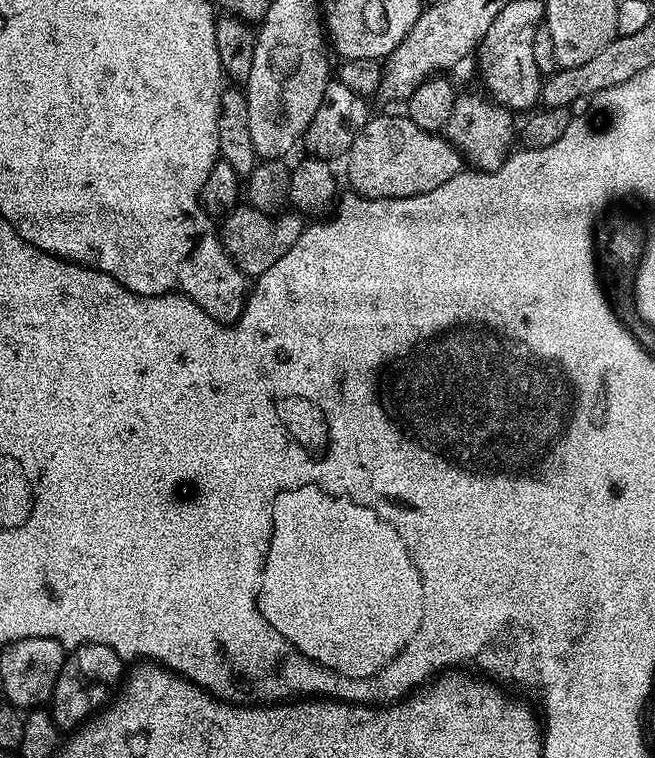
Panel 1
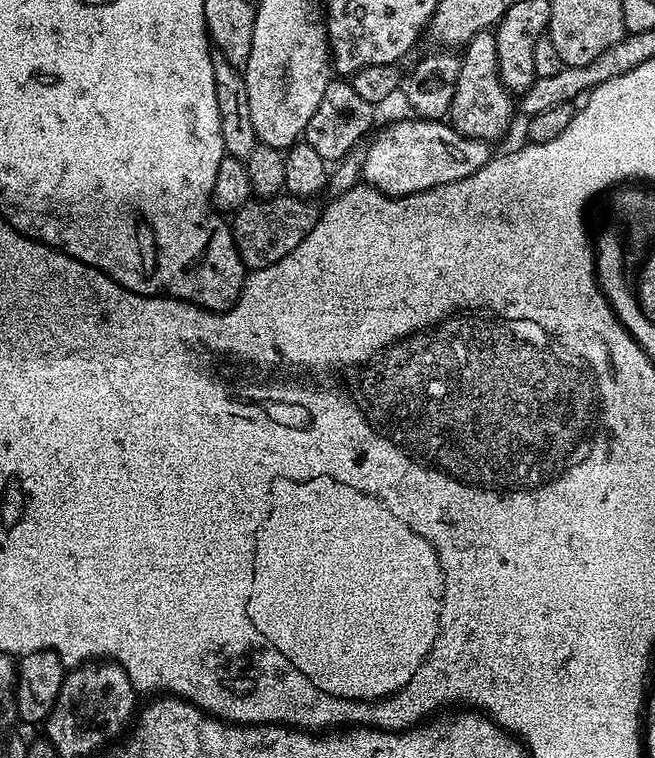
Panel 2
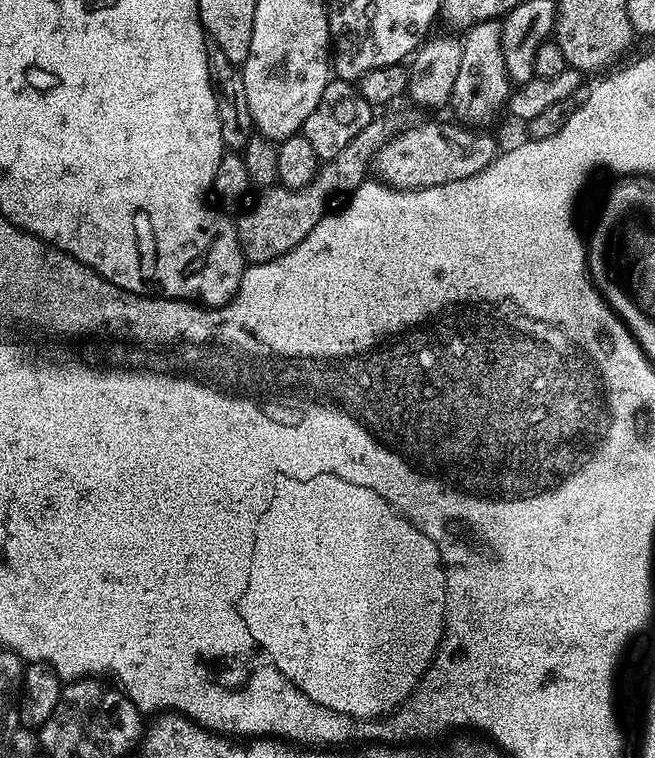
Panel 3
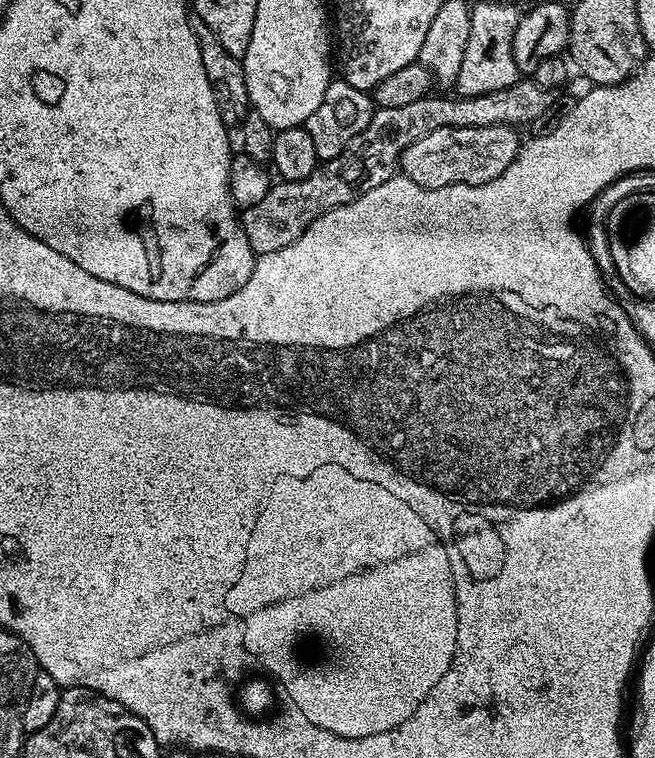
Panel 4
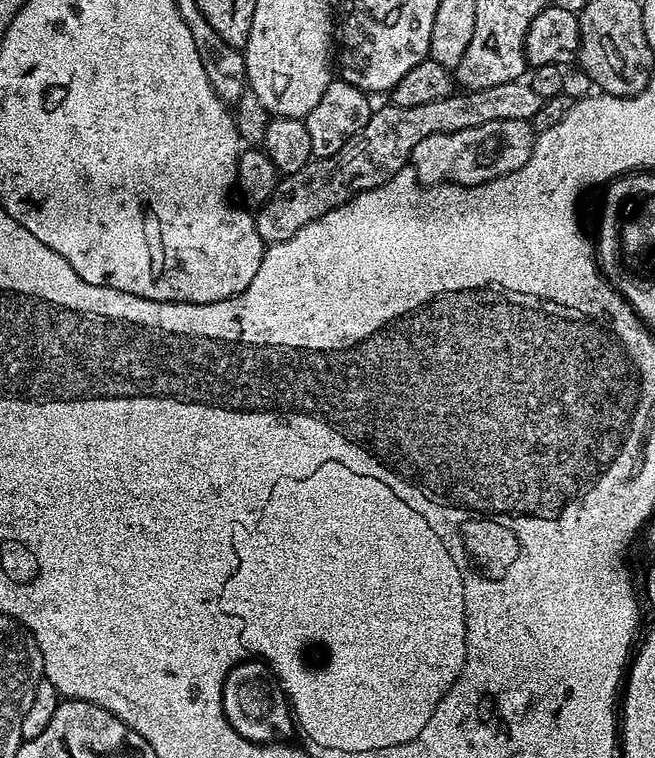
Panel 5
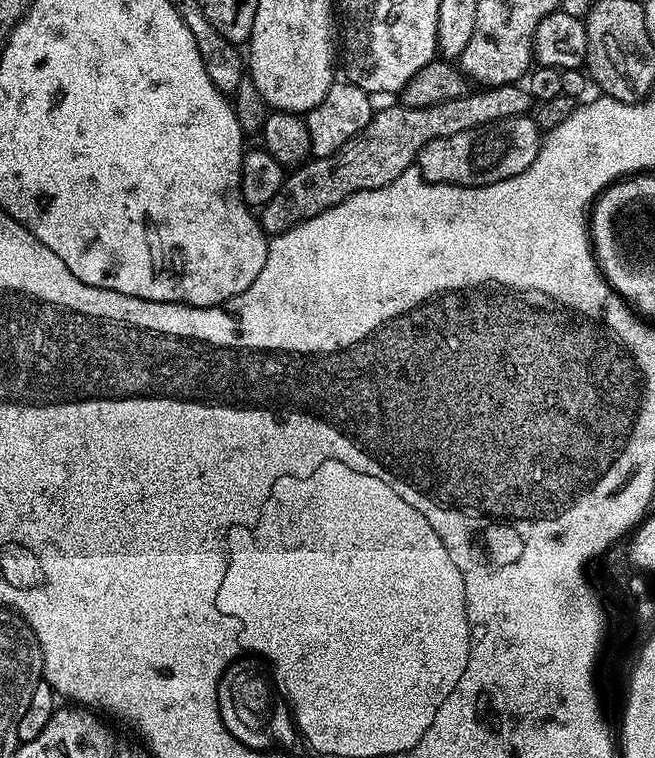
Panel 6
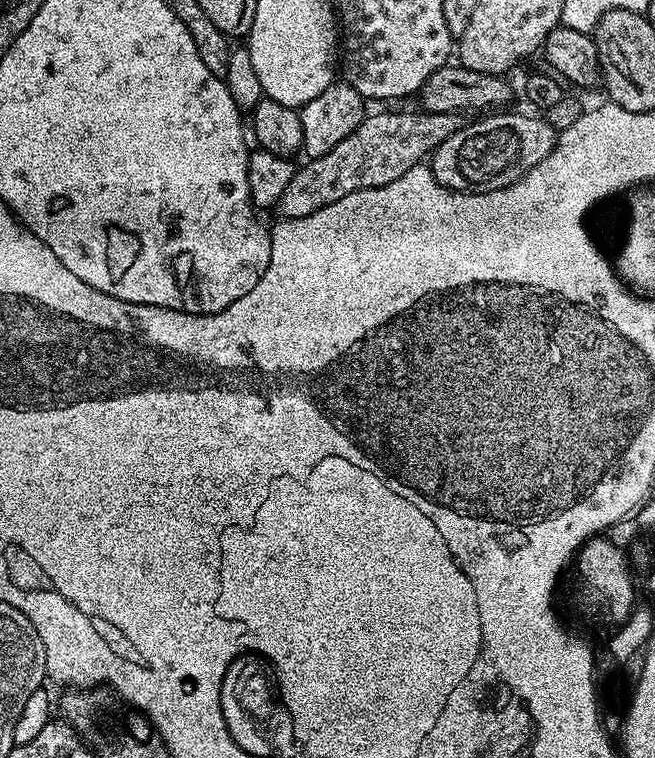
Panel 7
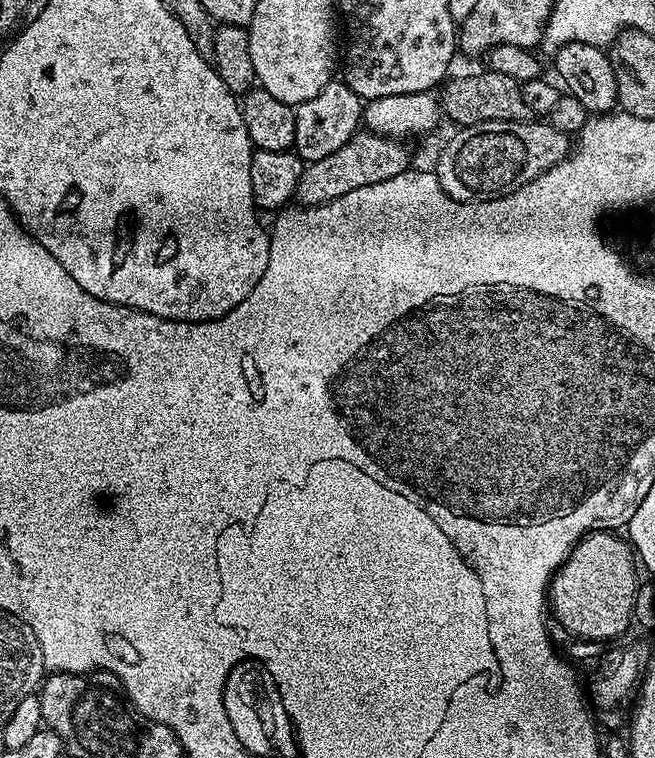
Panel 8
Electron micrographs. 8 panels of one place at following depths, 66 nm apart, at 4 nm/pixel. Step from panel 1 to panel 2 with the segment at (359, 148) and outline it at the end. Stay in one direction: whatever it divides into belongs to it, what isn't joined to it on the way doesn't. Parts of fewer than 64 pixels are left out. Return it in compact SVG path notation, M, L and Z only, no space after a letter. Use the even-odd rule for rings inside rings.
M411 119L400 120L380 133L377 131L367 141L369 144L363 149L362 165L365 185L383 192L385 196L417 196L420 192L475 176L478 170L489 167L490 151L485 141L466 138L448 122Z

